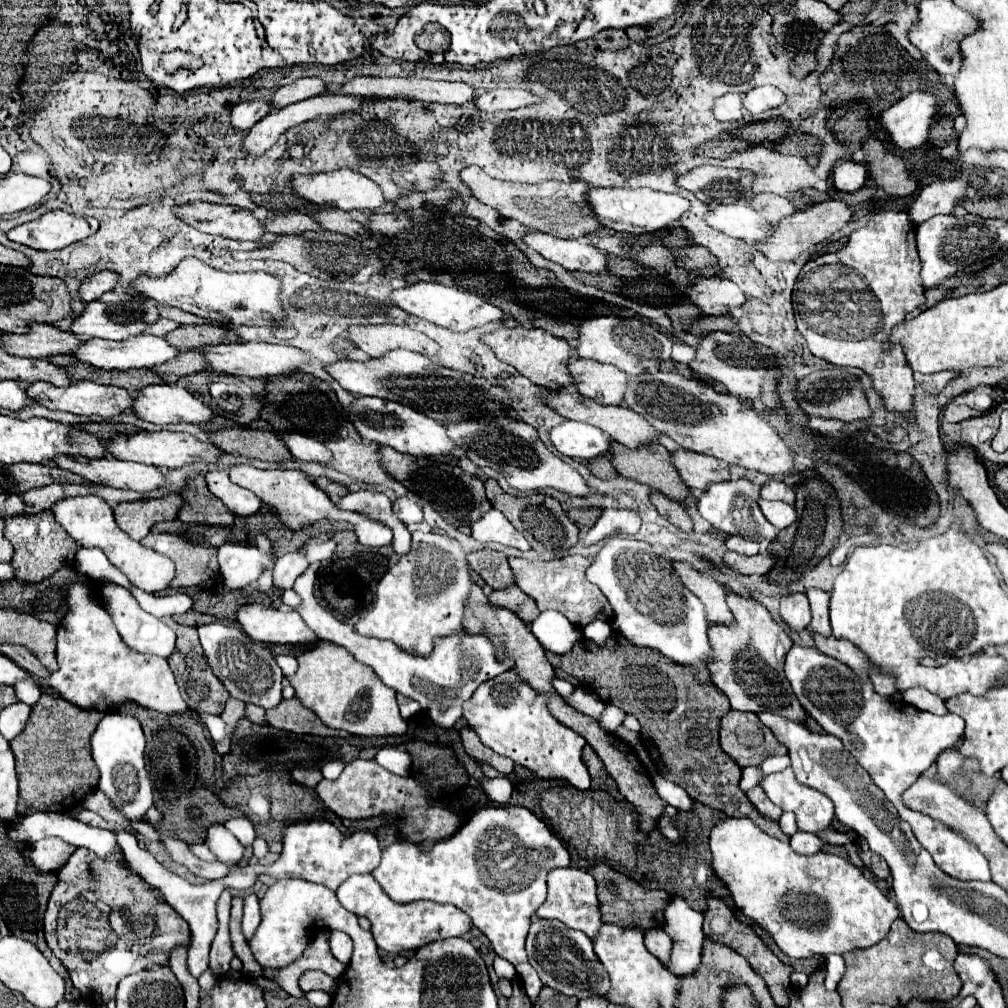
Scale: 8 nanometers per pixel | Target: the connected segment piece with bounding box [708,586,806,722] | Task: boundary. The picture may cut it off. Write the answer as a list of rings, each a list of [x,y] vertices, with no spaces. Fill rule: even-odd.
[[[726,588],[726,602],[728,608],[734,612],[734,624],[710,624],[708,626],[708,640],[712,646],[712,656],[708,658],[708,670],[712,674],[712,682],[716,684],[716,688],[726,694],[726,698],[730,700],[730,706],[734,710],[744,710],[744,712],[764,712],[770,710],[774,714],[786,716],[790,720],[796,722],[804,722],[806,720],[806,710],[800,706],[798,698],[792,692],[790,682],[784,676],[784,658],[786,652],[790,650],[790,646],[794,644],[792,638],[786,634],[786,630],[772,620],[770,612],[766,610],[764,604],[752,600],[752,598],[742,598],[740,594],[732,592],[730,588]]]

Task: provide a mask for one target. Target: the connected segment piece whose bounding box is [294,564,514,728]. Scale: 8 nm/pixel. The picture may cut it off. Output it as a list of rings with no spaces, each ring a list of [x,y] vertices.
[[[312,564],[294,582],[294,592],[300,594],[300,598],[302,598],[302,606],[298,608],[302,620],[310,626],[310,630],[316,632],[316,636],[320,640],[330,640],[334,644],[344,646],[358,662],[370,666],[386,686],[416,700],[422,706],[422,710],[426,710],[430,714],[434,724],[438,724],[442,728],[452,728],[456,724],[456,720],[462,716],[462,702],[470,700],[470,696],[482,682],[486,682],[514,666],[514,658],[510,658],[510,656],[506,656],[504,660],[496,658],[496,648],[486,636],[468,634],[466,630],[460,630],[452,636],[434,640],[434,648],[432,648],[430,656],[410,654],[410,652],[398,648],[390,640],[376,640],[376,638],[360,636],[354,632],[352,626],[338,622],[328,610],[324,610],[316,602],[316,598],[314,598],[316,570],[318,570],[318,564]]]

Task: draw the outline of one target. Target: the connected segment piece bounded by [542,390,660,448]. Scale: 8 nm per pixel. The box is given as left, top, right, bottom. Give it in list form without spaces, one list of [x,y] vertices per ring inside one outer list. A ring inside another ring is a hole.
[[[558,390],[558,392],[550,392],[546,394],[544,398],[544,404],[548,404],[554,412],[558,412],[560,416],[564,416],[566,420],[580,420],[580,422],[588,422],[600,430],[604,430],[612,440],[628,446],[628,448],[638,448],[642,444],[648,444],[650,440],[658,440],[658,432],[642,418],[638,416],[636,412],[632,412],[630,408],[626,406],[606,406],[606,404],[598,404],[594,400],[586,400],[584,396],[576,396],[576,394],[570,394],[566,390]]]

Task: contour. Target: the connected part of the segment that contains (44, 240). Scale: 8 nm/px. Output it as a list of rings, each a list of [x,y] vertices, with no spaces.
[[[52,210],[32,222],[12,228],[8,238],[34,250],[60,250],[92,236],[96,230],[98,220],[92,216],[74,216],[64,210]]]

